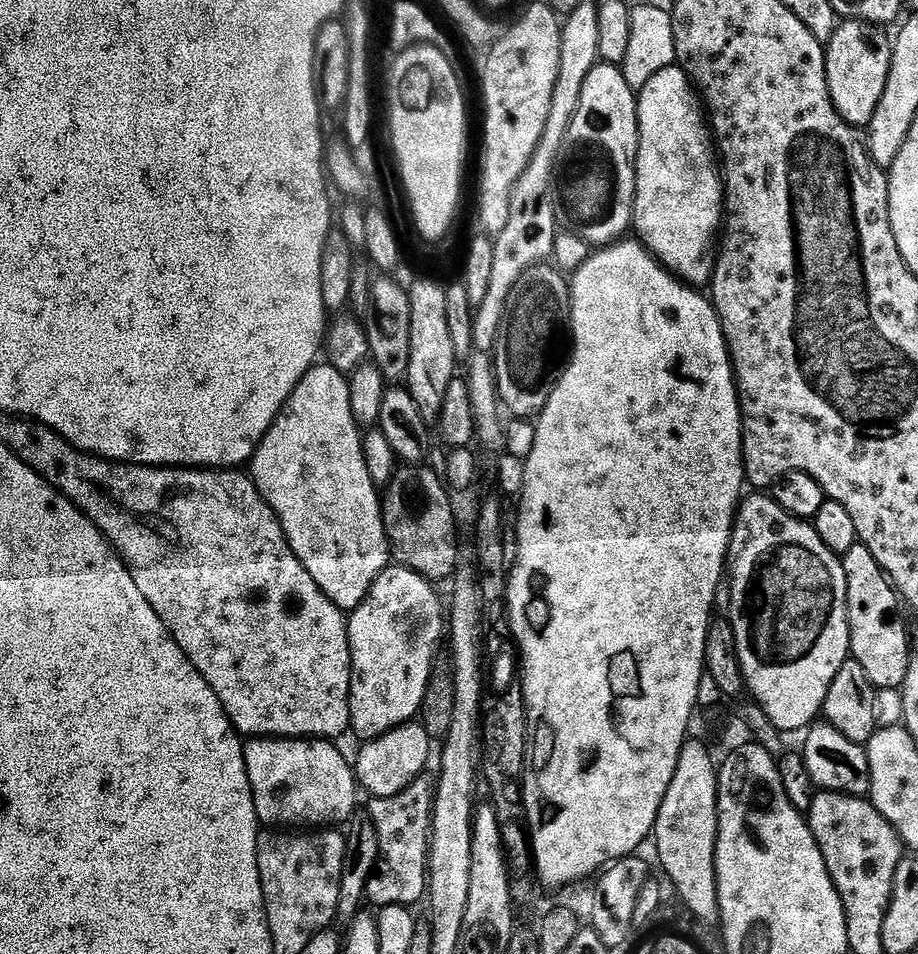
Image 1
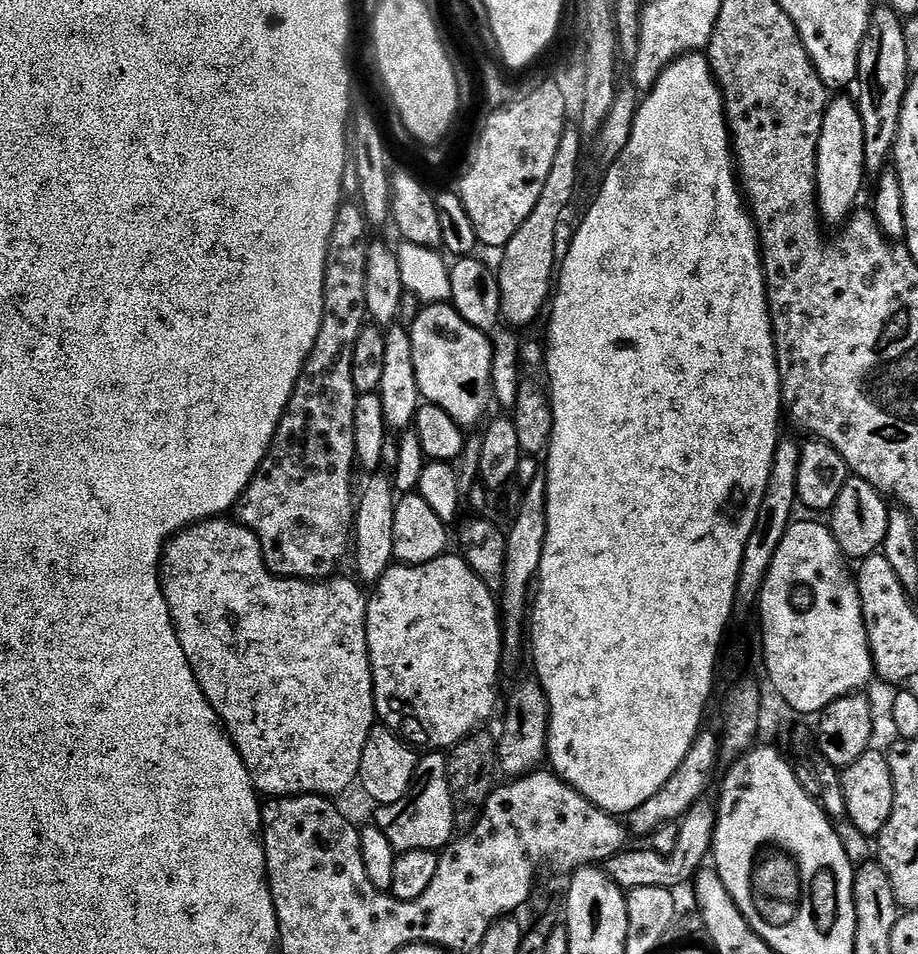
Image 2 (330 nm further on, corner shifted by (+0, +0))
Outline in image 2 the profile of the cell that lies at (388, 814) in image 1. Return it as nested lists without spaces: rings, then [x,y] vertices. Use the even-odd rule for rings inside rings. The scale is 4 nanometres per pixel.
[[[432,750],[416,762],[410,790],[398,802],[375,809],[375,827],[386,834],[386,842],[397,852],[436,852],[448,847],[457,831],[456,810],[448,785],[448,757],[443,751]]]

